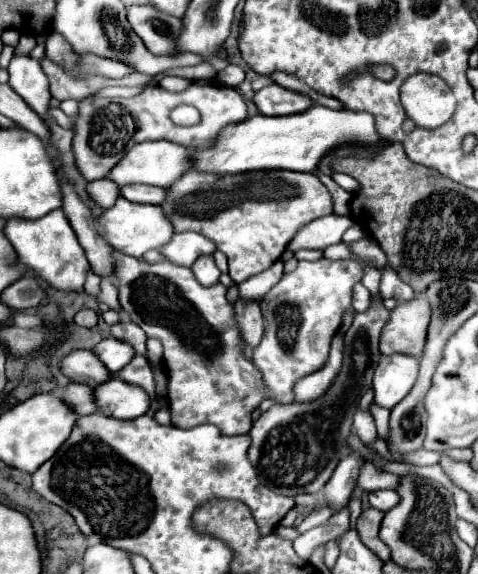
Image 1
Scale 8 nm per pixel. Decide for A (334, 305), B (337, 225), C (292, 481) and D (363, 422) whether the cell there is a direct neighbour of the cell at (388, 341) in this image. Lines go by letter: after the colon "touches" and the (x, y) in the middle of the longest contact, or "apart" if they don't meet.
A: apart
B: apart
C: touches (380, 332)
D: apart

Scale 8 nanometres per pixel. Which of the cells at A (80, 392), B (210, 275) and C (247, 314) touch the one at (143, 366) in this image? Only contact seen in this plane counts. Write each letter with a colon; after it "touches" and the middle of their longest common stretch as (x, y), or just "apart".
A: apart
B: apart
C: apart

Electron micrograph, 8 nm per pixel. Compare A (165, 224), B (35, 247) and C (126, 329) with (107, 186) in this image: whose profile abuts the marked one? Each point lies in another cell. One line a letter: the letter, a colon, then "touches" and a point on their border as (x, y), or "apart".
A: touches (114, 204)
B: apart
C: apart

